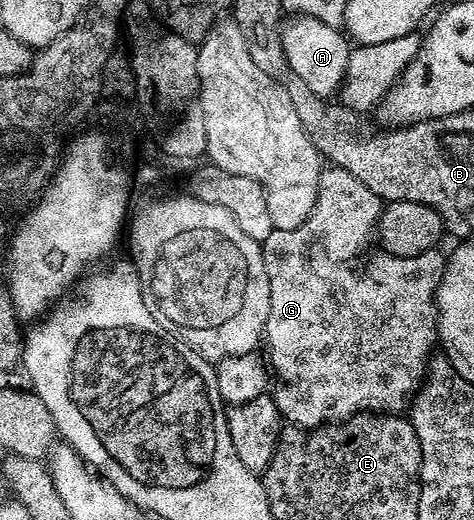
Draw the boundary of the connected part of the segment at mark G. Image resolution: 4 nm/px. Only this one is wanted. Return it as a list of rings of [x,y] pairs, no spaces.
[[[327,166],[319,173],[319,193],[317,202],[305,218],[301,226],[293,230],[274,229],[269,238],[265,238],[263,245],[263,257],[265,258],[265,270],[269,274],[269,318],[265,333],[265,348],[271,351],[270,367],[279,375],[279,385],[273,388],[273,399],[280,417],[288,425],[310,430],[320,425],[322,420],[330,420],[331,417],[347,416],[358,408],[367,407],[398,407],[407,397],[407,393],[415,386],[416,381],[426,377],[429,361],[432,359],[431,351],[437,348],[439,339],[439,310],[435,307],[435,295],[439,290],[439,284],[443,281],[445,267],[444,253],[432,250],[422,256],[394,256],[386,248],[377,243],[377,229],[379,217],[383,214],[384,201],[379,199],[365,182],[357,182],[349,170]]]

